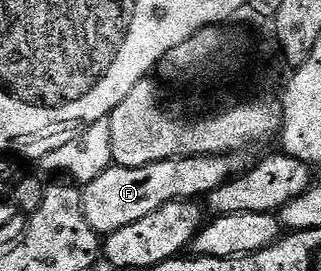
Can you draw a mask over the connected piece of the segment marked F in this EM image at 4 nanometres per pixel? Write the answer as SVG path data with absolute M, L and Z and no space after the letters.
M190 156L184 160L153 162L149 166L140 168L120 168L118 166L104 168L99 176L92 176L90 180L86 181L85 187L82 189L85 218L89 222L89 226L93 226L93 230L100 234L121 230L121 226L129 226L129 222L137 222L137 218L145 218L145 214L153 214L153 210L174 200L190 201L192 198L206 197L207 193L217 190L217 186L232 179L231 163L232 161L225 156Z

